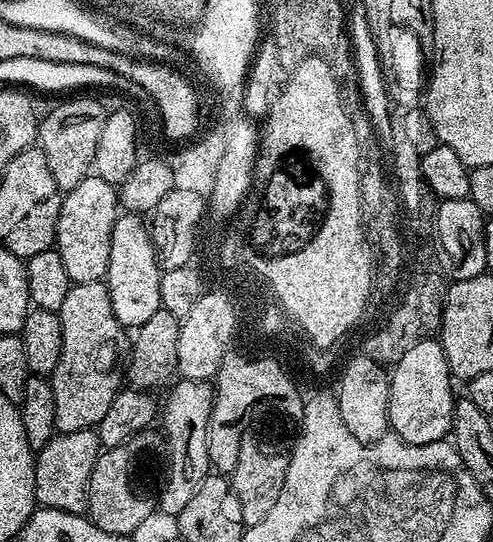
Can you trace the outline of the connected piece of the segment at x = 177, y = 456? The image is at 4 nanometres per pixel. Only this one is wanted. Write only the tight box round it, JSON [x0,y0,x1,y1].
[158,378,216,516]

